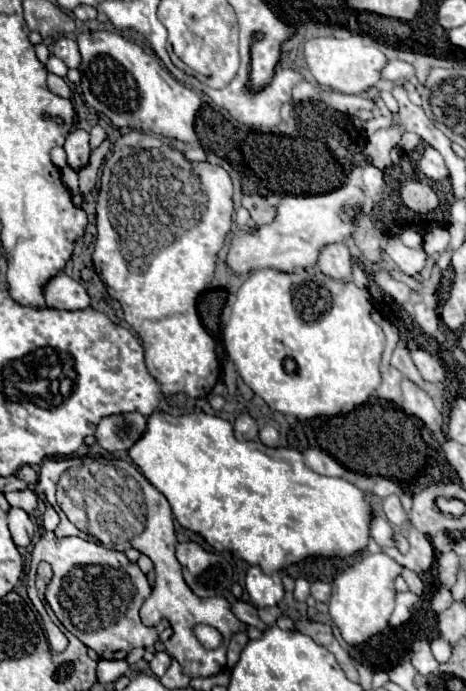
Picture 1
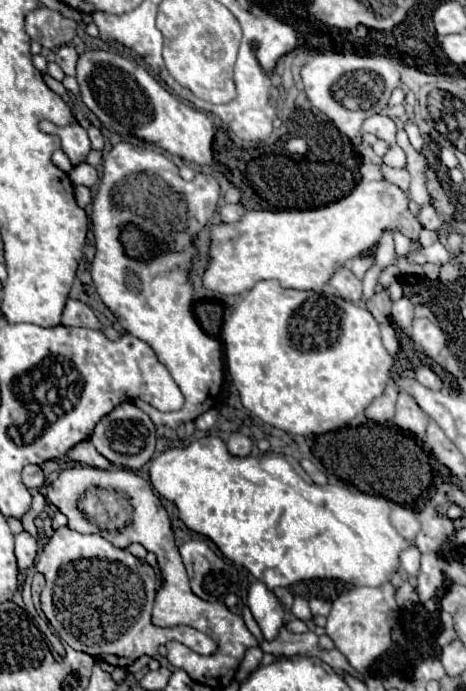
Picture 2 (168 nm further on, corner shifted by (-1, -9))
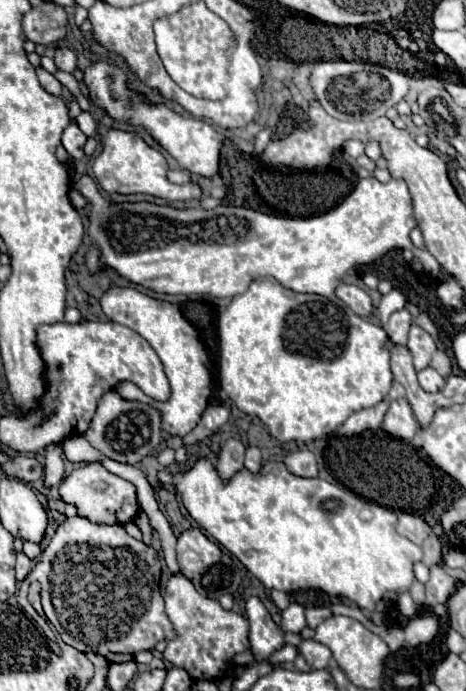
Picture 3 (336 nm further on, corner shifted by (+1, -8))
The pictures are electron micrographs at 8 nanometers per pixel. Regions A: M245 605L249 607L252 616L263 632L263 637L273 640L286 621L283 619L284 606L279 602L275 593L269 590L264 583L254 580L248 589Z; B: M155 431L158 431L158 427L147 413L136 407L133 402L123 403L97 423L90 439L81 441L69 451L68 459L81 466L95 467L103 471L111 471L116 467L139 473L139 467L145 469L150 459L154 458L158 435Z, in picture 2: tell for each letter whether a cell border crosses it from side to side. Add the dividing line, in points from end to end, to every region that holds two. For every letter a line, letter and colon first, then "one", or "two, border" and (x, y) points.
A: one
B: two, border (90, 439), (94, 448), (113, 466)

